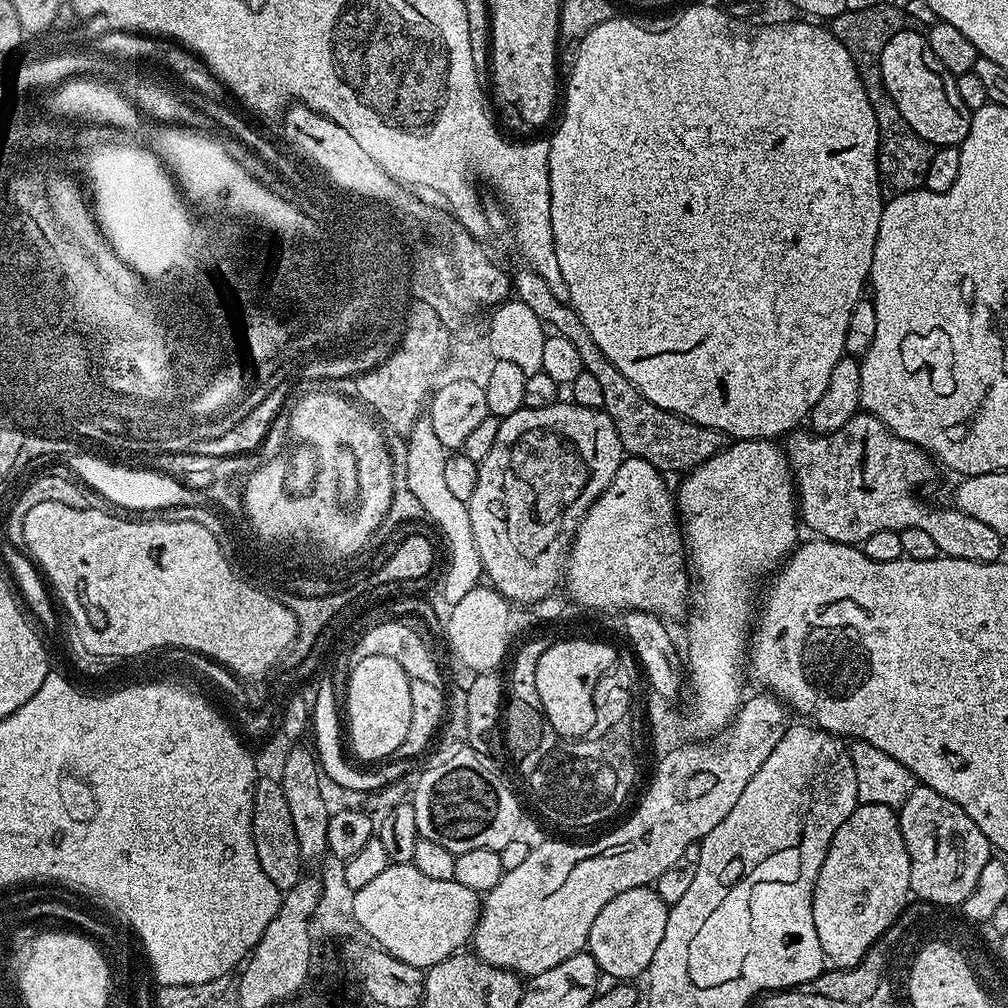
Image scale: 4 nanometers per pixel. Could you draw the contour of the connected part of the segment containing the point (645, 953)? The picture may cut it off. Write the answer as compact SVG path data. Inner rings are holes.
M652 886L626 890L626 894L610 898L598 918L594 918L588 935L587 951L591 952L601 973L612 976L616 982L632 982L637 979L635 976L643 977L662 942L662 934L666 934L668 910L669 905Z

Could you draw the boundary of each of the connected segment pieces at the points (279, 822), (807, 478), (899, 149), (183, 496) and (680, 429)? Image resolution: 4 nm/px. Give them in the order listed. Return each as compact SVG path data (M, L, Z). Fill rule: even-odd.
M257 779L252 795L252 833L254 850L258 850L258 866L262 866L262 874L266 874L266 878L274 882L274 886L278 886L281 893L288 892L301 878L302 861L290 806L286 802L286 794L282 794L279 780Z
M859 411L855 416L833 432L817 434L811 430L796 430L787 437L782 451L790 469L790 480L794 485L798 501L798 516L809 528L809 533L819 539L832 540L835 544L863 545L870 534L878 534L878 530L894 530L901 532L907 528L926 530L930 538L934 538L934 546L938 546L941 556L962 558L970 562L988 564L991 560L1001 559L1000 544L1002 538L990 526L978 522L978 518L970 518L955 506L949 508L931 508L916 497L916 488L928 484L932 480L932 464L934 460L916 444L898 438L876 416L866 411Z
M866 92L866 98L870 99L870 108L874 112L875 122L878 123L877 168L881 182L881 197L904 196L921 189L935 149L909 126L888 92Z
M80 452L72 460L75 479L84 487L92 489L102 498L109 500L117 509L129 508L132 514L155 514L160 508L178 507L180 505L199 505L201 493L188 487L184 482L166 473L147 468L127 468L124 464L111 464L100 456L91 456Z
M523 270L514 276L514 296L521 300L537 315L541 323L553 333L570 338L571 344L578 350L582 358L582 366L589 372L602 389L603 412L608 415L610 422L614 422L614 430L618 430L618 438L622 442L628 456L637 456L650 466L654 466L661 474L693 472L702 462L714 458L726 447L726 437L723 432L715 432L713 428L702 428L693 420L685 420L683 416L676 416L673 412L662 410L654 406L637 388L602 354L598 342L590 338L586 326L579 314L567 303L558 301L550 291L550 285L531 270Z

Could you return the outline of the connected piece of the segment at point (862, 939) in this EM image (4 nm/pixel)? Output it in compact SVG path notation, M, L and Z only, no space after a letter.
M857 803L856 809L838 826L838 834L830 842L822 866L816 875L812 891L814 930L818 930L818 942L825 957L833 960L836 968L852 968L865 959L867 951L888 928L895 923L910 904L910 854L906 854L906 842L902 838L897 809L881 804Z

